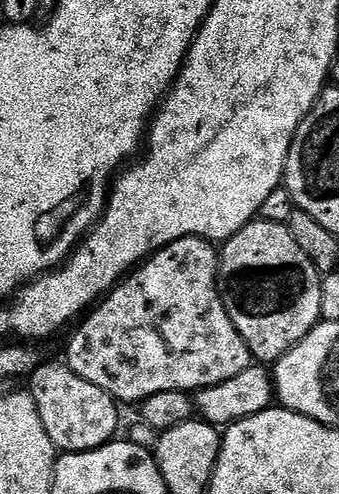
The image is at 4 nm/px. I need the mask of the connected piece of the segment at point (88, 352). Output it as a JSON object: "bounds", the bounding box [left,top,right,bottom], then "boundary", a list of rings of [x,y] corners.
{"bounds":[66,235,253,405],"boundary":[[[190,235],[165,245],[134,268],[70,332],[66,365],[82,380],[97,385],[123,405],[138,405],[153,397],[153,393],[194,393],[237,377],[237,373],[252,367],[253,360],[249,345],[245,345],[241,333],[237,333],[233,321],[229,321],[229,313],[225,313],[219,283],[215,280],[218,272],[219,251],[212,240],[202,235]]]}

